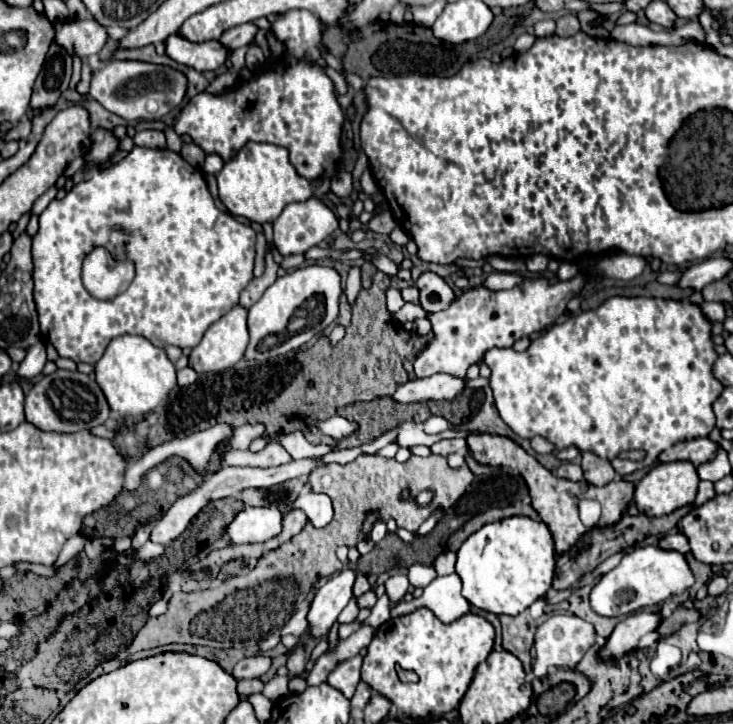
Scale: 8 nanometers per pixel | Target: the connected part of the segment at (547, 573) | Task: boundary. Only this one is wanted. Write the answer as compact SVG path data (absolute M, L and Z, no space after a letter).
M513 516L471 534L457 552L455 572L463 582L463 596L469 604L485 612L515 616L547 594L555 576L555 558L557 552L547 524Z

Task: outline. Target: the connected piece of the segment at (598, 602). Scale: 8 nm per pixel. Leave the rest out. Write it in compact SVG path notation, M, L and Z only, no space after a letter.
M657 546L637 548L623 556L623 560L607 574L591 590L591 608L599 616L625 616L641 608L657 606L667 600L671 594L683 594L695 582L683 554L673 550L659 550Z

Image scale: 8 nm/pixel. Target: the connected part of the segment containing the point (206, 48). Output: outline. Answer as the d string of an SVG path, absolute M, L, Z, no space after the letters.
M175 32L165 40L165 54L179 64L205 72L205 70L217 70L219 66L223 66L231 52L225 50L217 40L195 44Z

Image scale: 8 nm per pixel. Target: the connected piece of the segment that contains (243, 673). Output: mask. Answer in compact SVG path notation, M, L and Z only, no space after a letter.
M251 656L251 658L243 658L241 662L235 664L235 668L231 670L231 676L235 680L249 680L249 678L261 678L267 674L271 666L271 658L267 656Z

